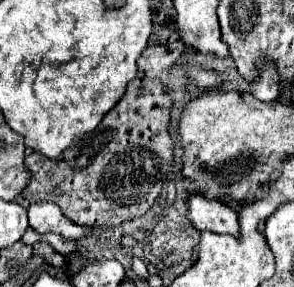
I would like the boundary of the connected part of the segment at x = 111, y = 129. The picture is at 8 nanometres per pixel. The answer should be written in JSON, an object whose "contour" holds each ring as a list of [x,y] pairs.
{"contour":[[[172,41],[160,47],[146,47],[138,59],[140,65],[140,79],[136,79],[134,89],[128,87],[122,101],[102,119],[100,127],[94,129],[90,135],[84,135],[76,145],[66,149],[58,159],[46,159],[38,151],[26,157],[26,167],[32,173],[32,181],[24,189],[22,197],[26,201],[52,201],[56,203],[62,213],[74,221],[76,225],[98,225],[98,227],[116,227],[124,221],[136,219],[144,215],[150,205],[160,197],[168,173],[172,167],[172,139],[168,135],[168,119],[172,99],[166,95],[166,83],[170,77],[170,67],[184,51],[184,43]]]}

